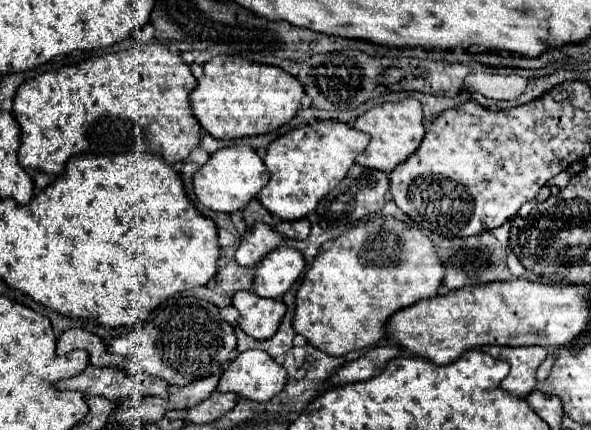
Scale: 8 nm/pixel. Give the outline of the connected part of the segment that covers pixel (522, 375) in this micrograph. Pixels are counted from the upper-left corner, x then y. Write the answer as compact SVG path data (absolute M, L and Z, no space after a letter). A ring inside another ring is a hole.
M489 345L489 347L483 347L483 351L487 351L489 355L497 357L497 359L503 359L511 365L509 375L501 383L501 387L505 391L509 391L515 397L527 397L535 389L537 367L547 357L545 347L537 345L521 347Z

